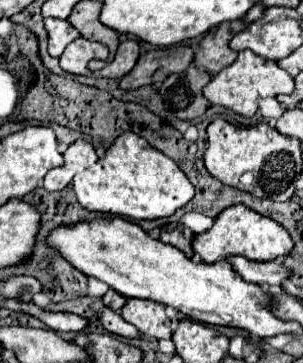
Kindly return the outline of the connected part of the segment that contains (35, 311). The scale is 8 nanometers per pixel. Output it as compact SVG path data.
M33 302L29 304L21 304L21 310L25 314L31 314L35 318L39 318L41 322L45 322L51 330L57 330L57 332L79 332L83 328L89 326L89 320L87 318L81 318L77 314L71 314L71 312L51 312L51 310L43 310L39 306L35 306Z

